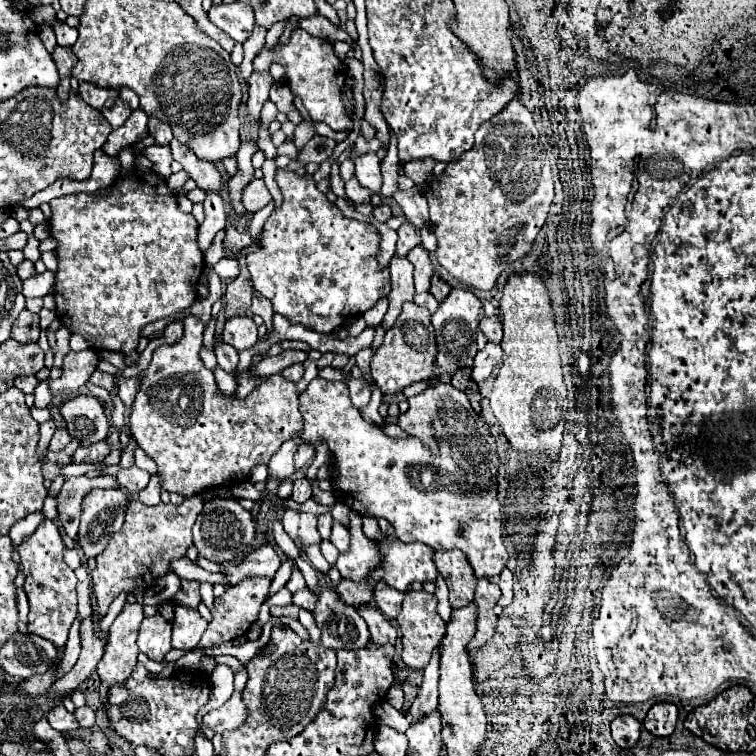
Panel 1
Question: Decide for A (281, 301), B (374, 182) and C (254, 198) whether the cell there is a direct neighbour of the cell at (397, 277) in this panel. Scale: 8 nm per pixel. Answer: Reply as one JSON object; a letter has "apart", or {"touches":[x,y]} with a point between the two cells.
{"A":{"touches":[389,281]},"B":"apart","C":"apart"}

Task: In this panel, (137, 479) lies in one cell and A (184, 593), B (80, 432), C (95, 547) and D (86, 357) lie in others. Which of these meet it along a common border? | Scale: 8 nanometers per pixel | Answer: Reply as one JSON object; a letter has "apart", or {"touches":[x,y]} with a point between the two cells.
{"A":"apart","B":"apart","C":{"touches":[123,489]},"D":"apart"}

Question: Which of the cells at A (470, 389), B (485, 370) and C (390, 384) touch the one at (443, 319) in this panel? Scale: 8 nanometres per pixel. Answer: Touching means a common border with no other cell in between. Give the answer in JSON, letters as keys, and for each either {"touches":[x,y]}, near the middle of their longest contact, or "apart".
{"A":{"touches":[459,369]},"B":{"touches":[473,358]},"C":{"touches":[435,344]}}

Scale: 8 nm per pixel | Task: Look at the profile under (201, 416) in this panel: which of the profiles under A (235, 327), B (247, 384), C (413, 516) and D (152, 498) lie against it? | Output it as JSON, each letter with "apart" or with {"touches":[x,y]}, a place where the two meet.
{"A":"apart","B":{"touches":[250,392]},"C":{"touches":[300,414]},"D":{"touches":[160,479]}}

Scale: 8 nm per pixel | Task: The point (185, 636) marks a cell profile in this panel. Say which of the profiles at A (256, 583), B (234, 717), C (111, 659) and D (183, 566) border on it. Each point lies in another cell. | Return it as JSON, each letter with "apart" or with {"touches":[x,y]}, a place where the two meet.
{"A":{"touches":[200,639]},"B":"apart","C":"apart","D":"apart"}

